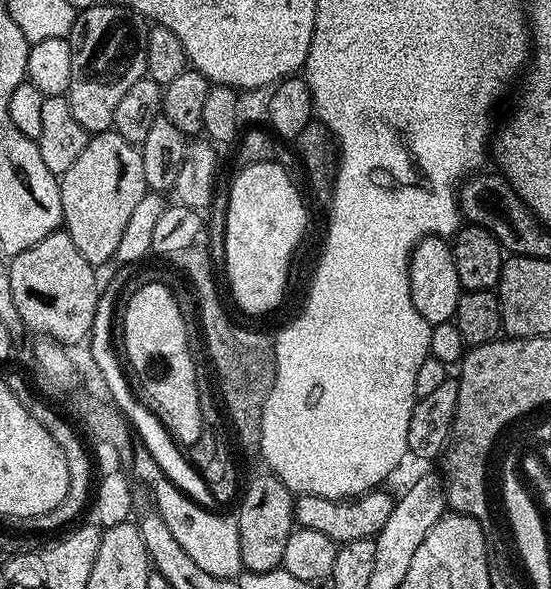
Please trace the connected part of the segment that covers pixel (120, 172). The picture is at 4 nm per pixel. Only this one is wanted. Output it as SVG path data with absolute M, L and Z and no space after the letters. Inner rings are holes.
M112 128L87 137L84 152L76 156L68 172L60 175L60 200L62 226L90 266L101 268L105 262L115 261L114 253L120 248L124 227L136 204L140 204L147 193L144 160L135 143L124 140Z

